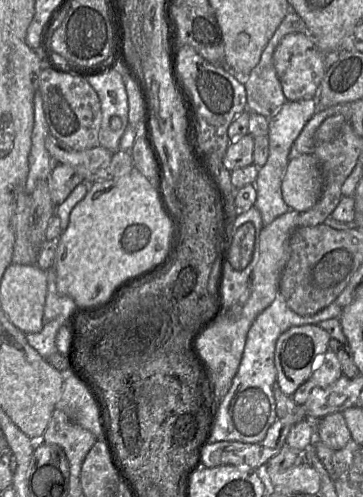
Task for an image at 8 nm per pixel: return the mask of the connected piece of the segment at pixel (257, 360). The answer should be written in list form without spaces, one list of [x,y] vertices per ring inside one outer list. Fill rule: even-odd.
[[[278,292],[274,301],[256,317],[248,331],[238,371],[213,416],[214,421],[208,443],[220,441],[258,443],[262,441],[270,426],[277,420],[273,392],[276,383],[274,352],[277,339],[292,327],[318,325],[321,321],[339,318],[342,311],[343,308],[332,303],[314,315],[301,316],[287,306],[284,297]]]

